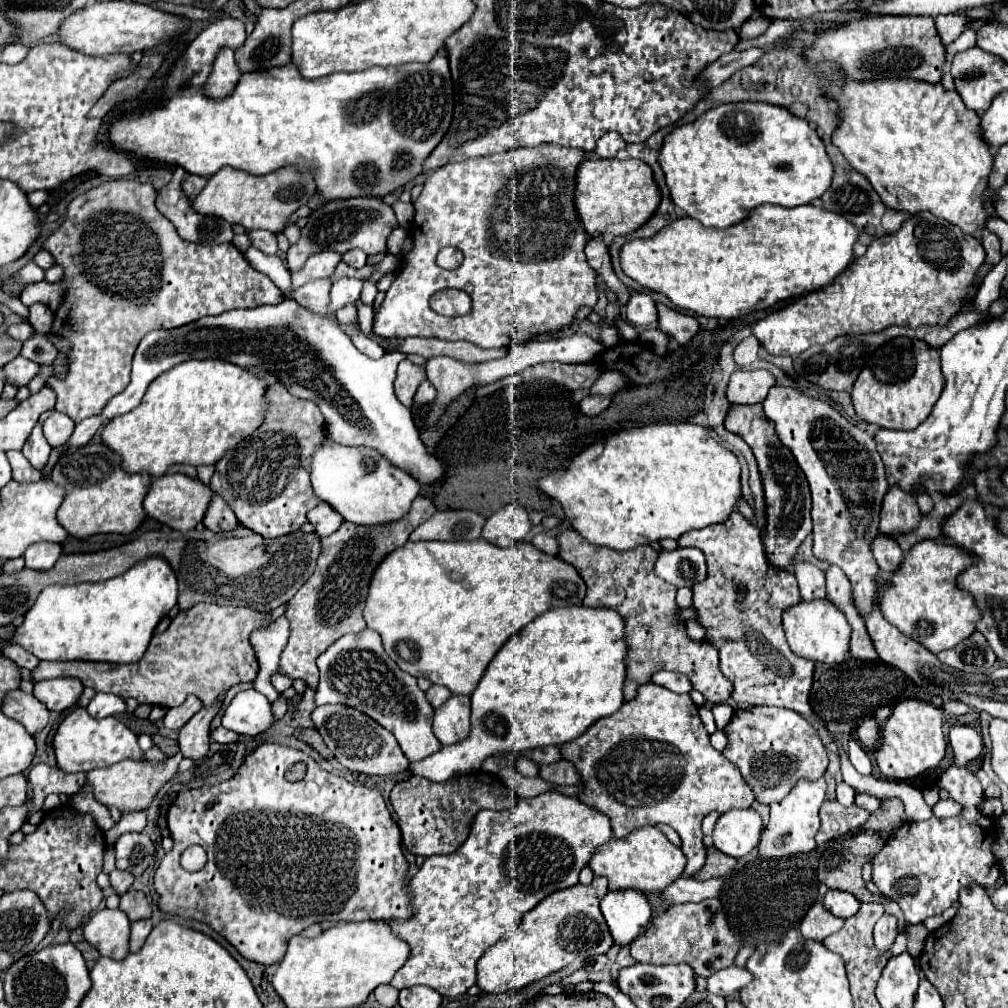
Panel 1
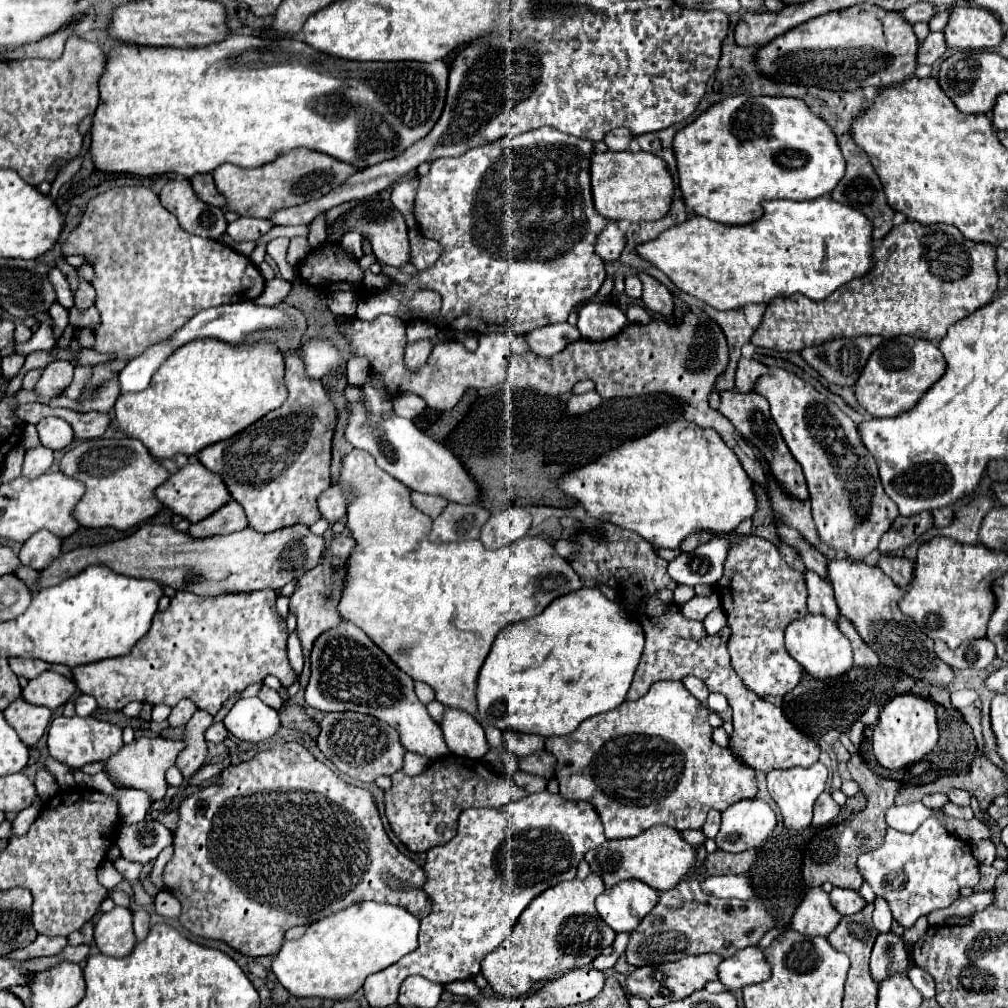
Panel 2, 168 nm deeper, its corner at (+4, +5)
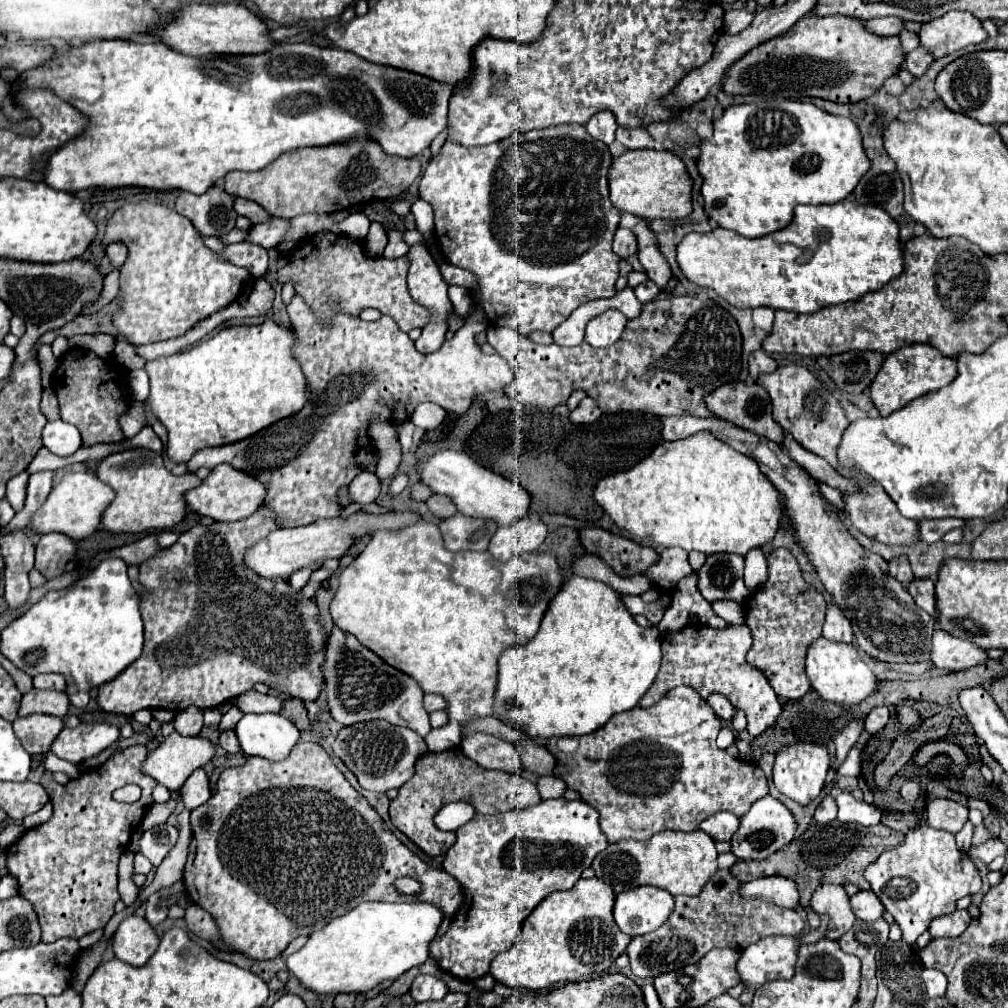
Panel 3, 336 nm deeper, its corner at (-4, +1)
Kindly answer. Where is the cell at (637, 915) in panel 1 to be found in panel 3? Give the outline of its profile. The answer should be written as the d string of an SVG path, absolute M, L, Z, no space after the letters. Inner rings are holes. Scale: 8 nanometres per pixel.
M634 887L616 895L614 921L622 933L644 935L672 913L674 897L658 887Z

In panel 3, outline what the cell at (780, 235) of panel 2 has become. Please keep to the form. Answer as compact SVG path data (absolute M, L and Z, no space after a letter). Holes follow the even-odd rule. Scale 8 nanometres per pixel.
M850 199L834 205L798 205L788 227L756 239L746 239L722 227L710 233L688 233L676 247L676 261L688 281L714 289L738 309L772 307L796 313L814 313L828 305L860 299L868 291L878 291L898 277L904 265L896 221L884 209L860 205Z

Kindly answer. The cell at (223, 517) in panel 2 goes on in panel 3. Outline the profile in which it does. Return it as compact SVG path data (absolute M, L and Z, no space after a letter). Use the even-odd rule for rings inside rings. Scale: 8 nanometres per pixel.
M258 509L256 513L252 513L246 519L234 521L234 523L212 523L208 527L204 525L196 525L192 529L188 529L186 533L180 535L180 539L168 547L166 551L162 549L162 553L154 555L152 561L148 561L146 565L140 567L140 583L148 589L148 595L140 595L142 601L142 619L144 619L144 631L146 631L146 641L144 641L144 651L142 657L136 659L134 663L130 663L120 675L116 675L112 681L104 683L98 687L98 705L104 711L110 713L122 713L122 715L134 715L138 709L168 709L174 713L184 711L190 705L196 705L198 709L214 709L220 707L226 701L236 699L238 695L254 689L256 683L266 683L268 687L286 693L290 697L298 697L302 701L314 701L320 695L322 689L322 671L320 665L324 661L324 643L326 637L322 635L322 625L320 625L320 615L318 615L318 607L312 601L304 601L300 597L300 593L296 593L288 581L264 581L262 577L258 577L256 573L250 573L250 569L246 569L246 565L242 565L242 553L254 545L254 541L266 537L266 533L278 529L276 521L274 521L274 513L270 513L268 509Z

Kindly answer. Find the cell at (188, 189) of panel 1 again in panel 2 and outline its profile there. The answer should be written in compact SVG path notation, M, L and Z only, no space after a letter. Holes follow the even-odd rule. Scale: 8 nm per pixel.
M206 173L206 175L196 175L196 177L190 179L190 183L194 185L196 195L198 195L204 203L214 205L214 207L226 207L226 197L218 193L218 189L216 189L210 173Z

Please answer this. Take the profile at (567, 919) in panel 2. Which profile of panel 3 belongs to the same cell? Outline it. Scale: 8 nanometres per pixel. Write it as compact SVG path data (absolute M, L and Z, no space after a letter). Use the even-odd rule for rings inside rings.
M580 879L574 889L558 891L546 897L522 925L522 933L506 953L494 957L490 975L508 987L526 987L530 991L550 989L604 973L616 957L626 951L630 935L624 935L612 919L614 891L600 879Z

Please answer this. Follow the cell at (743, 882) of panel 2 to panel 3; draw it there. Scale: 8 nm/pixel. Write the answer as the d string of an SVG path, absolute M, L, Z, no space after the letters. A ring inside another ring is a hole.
M780 875L742 883L738 891L744 899L758 899L758 901L766 901L766 903L774 903L774 905L790 907L790 909L798 905L796 883Z

